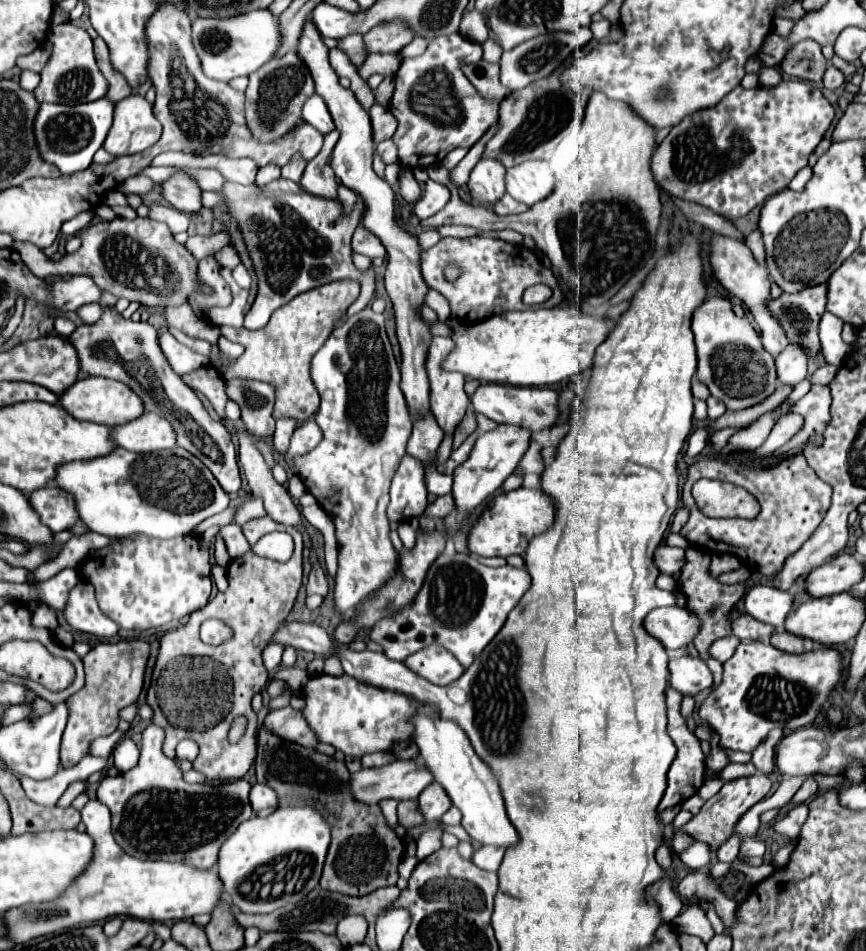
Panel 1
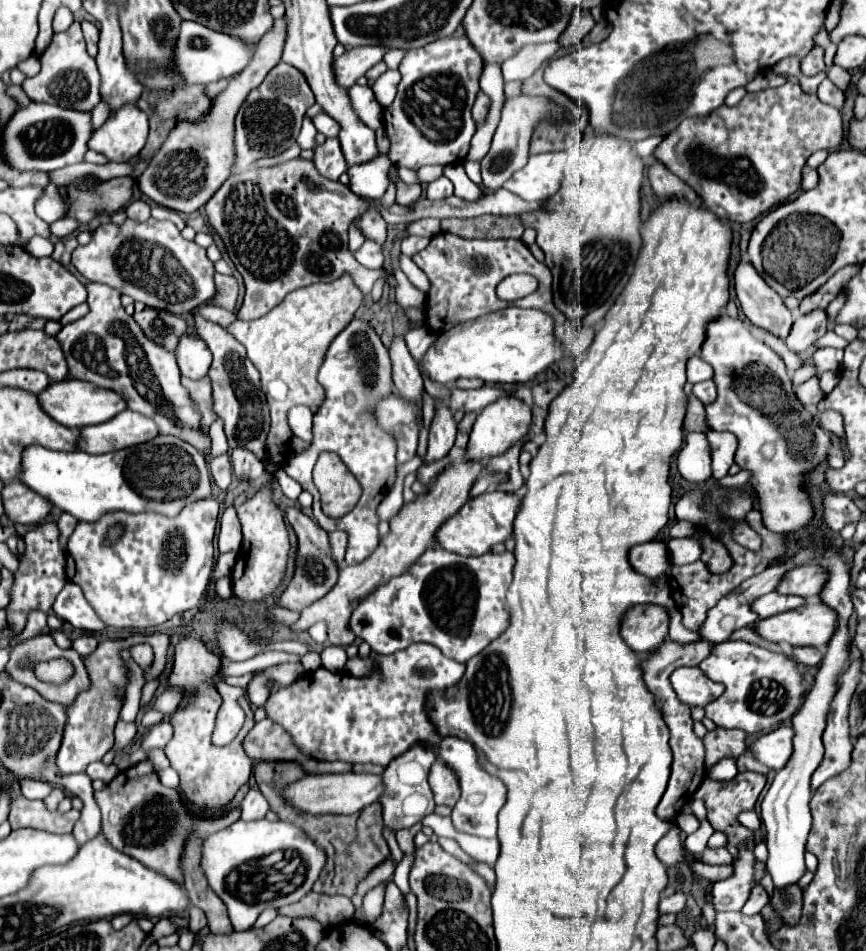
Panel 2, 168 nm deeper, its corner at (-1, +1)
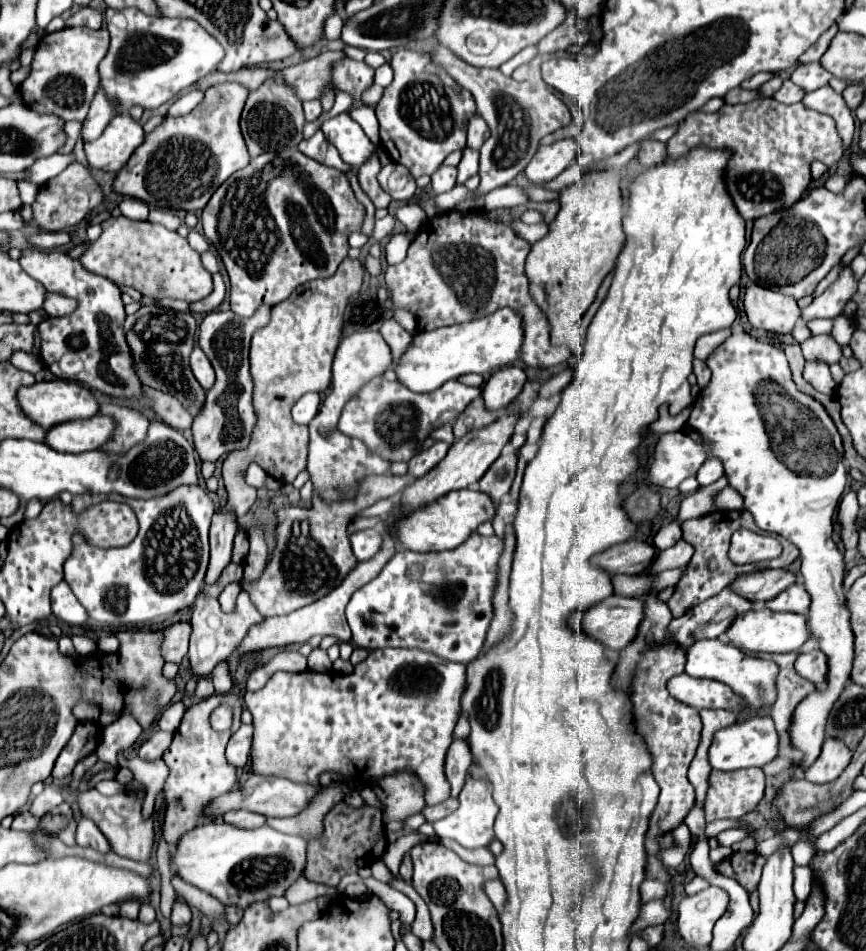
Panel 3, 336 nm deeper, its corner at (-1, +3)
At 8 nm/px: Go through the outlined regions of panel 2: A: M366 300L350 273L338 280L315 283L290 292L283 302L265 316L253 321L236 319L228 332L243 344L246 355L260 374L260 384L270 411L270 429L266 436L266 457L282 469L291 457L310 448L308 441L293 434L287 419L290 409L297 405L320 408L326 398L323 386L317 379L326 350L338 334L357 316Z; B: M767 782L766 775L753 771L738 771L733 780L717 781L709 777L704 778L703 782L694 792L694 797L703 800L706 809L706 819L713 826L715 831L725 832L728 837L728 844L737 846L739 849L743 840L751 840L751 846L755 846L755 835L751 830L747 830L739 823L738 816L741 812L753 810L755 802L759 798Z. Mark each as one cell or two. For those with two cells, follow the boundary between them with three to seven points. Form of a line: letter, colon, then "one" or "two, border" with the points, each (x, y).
A: one
B: one

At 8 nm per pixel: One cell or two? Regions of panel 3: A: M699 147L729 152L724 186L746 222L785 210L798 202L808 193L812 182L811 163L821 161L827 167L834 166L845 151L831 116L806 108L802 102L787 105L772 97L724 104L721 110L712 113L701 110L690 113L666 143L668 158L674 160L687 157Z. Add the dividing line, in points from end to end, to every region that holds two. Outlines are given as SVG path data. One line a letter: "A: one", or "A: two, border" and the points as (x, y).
A: one

